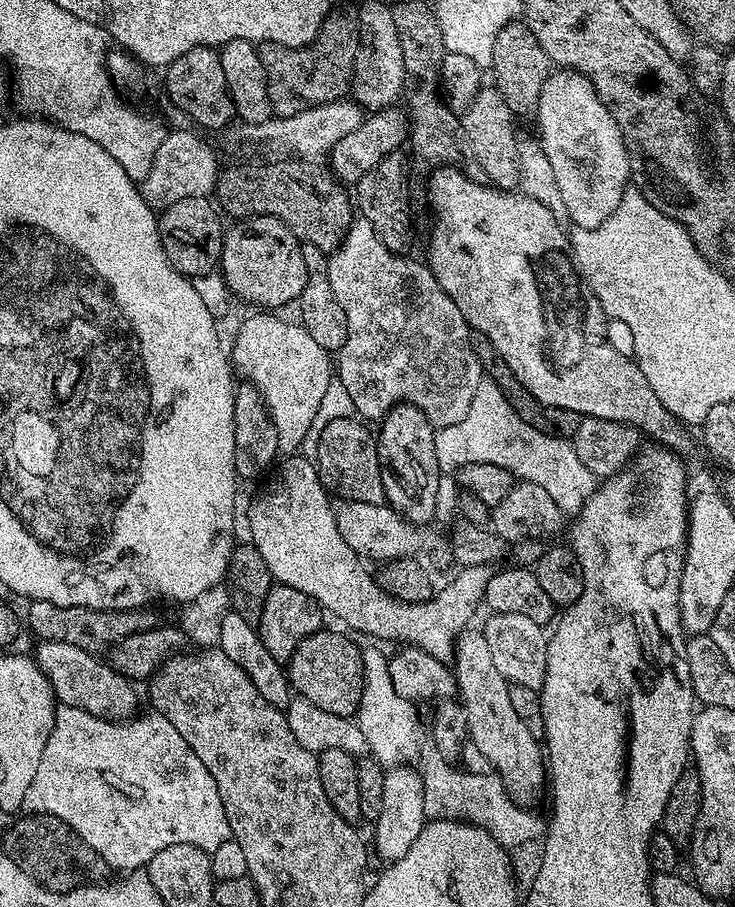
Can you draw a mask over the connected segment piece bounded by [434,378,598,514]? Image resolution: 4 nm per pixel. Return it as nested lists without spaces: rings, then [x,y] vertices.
[[[487,378],[480,379],[478,390],[474,390],[470,414],[466,414],[462,422],[454,422],[454,426],[446,426],[436,432],[434,454],[438,454],[438,466],[444,474],[466,464],[502,466],[513,477],[534,486],[542,486],[542,490],[554,498],[565,514],[579,513],[598,487],[597,478],[582,464],[568,440],[559,440],[534,430],[534,426],[524,421],[509,396]]]

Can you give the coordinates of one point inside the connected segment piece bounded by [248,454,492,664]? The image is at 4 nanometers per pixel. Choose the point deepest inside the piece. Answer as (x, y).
(292, 521)

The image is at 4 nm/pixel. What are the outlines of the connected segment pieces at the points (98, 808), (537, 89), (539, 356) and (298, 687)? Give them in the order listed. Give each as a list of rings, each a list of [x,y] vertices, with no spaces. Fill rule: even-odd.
[[[57,707],[54,730],[50,730],[50,738],[46,738],[46,750],[42,750],[42,759],[38,761],[34,782],[30,782],[30,790],[26,790],[24,795],[23,807],[28,808],[27,811],[32,814],[48,813],[54,818],[61,819],[81,836],[86,845],[96,850],[112,870],[116,870],[116,868],[143,869],[150,862],[150,858],[154,858],[154,854],[158,854],[158,850],[171,844],[190,844],[211,854],[214,850],[218,850],[218,846],[222,846],[222,842],[232,839],[230,822],[226,822],[226,810],[222,806],[222,798],[218,794],[216,777],[210,774],[210,770],[206,770],[206,766],[202,766],[202,758],[198,758],[198,754],[194,754],[194,750],[190,750],[190,746],[186,746],[186,738],[182,738],[182,734],[178,734],[178,730],[174,730],[174,726],[170,726],[170,722],[165,716],[155,714],[149,714],[149,716],[140,714],[135,718],[117,722],[103,716],[91,716],[86,710]]]
[[[513,22],[508,24],[494,38],[492,55],[490,57],[490,69],[496,91],[502,94],[506,106],[517,117],[531,117],[538,106],[538,98],[542,94],[542,86],[546,82],[550,71],[548,55],[538,46],[538,38],[528,29],[527,23]]]
[[[448,166],[437,172],[440,173],[428,184],[428,196],[432,199],[433,210],[436,211],[436,225],[433,226],[432,233],[428,236],[426,263],[429,270],[434,274],[438,286],[442,286],[442,290],[446,290],[446,294],[452,299],[454,306],[458,306],[458,310],[462,310],[469,328],[486,334],[486,338],[490,338],[490,342],[494,342],[498,354],[506,362],[506,366],[510,366],[514,378],[518,378],[518,382],[524,388],[525,393],[533,396],[539,404],[558,406],[562,410],[574,410],[581,417],[593,416],[594,418],[609,419],[610,422],[628,425],[645,437],[648,435],[649,441],[659,444],[661,448],[669,448],[671,452],[685,454],[684,452],[690,451],[692,440],[688,437],[689,429],[677,420],[674,414],[670,414],[670,410],[666,410],[666,406],[662,406],[662,402],[658,402],[658,394],[654,394],[654,390],[650,390],[650,382],[646,382],[646,378],[640,367],[636,365],[635,359],[628,354],[623,356],[608,341],[609,317],[605,316],[598,298],[594,293],[588,291],[584,281],[580,279],[580,273],[577,272],[575,263],[568,253],[570,248],[569,233],[566,228],[564,232],[557,216],[546,206],[542,206],[542,202],[532,200],[529,196],[516,190],[501,190],[495,186],[489,186],[479,179],[476,181],[476,178],[459,167]]]
[[[315,632],[301,642],[298,650],[294,650],[294,654],[286,661],[286,671],[288,683],[296,696],[314,702],[314,706],[322,706],[322,710],[330,710],[330,714],[355,717],[364,689],[364,654],[361,645],[347,640],[340,632]]]

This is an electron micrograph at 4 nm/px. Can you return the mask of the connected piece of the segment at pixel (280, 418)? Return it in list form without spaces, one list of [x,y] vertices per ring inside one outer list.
[[[276,314],[256,315],[260,316],[248,316],[241,322],[232,340],[230,360],[235,371],[239,375],[241,372],[244,375],[241,377],[260,391],[278,430],[280,452],[292,454],[301,447],[314,414],[326,396],[326,388],[334,380],[334,360],[310,338],[303,323],[291,324],[288,320],[279,320]]]

